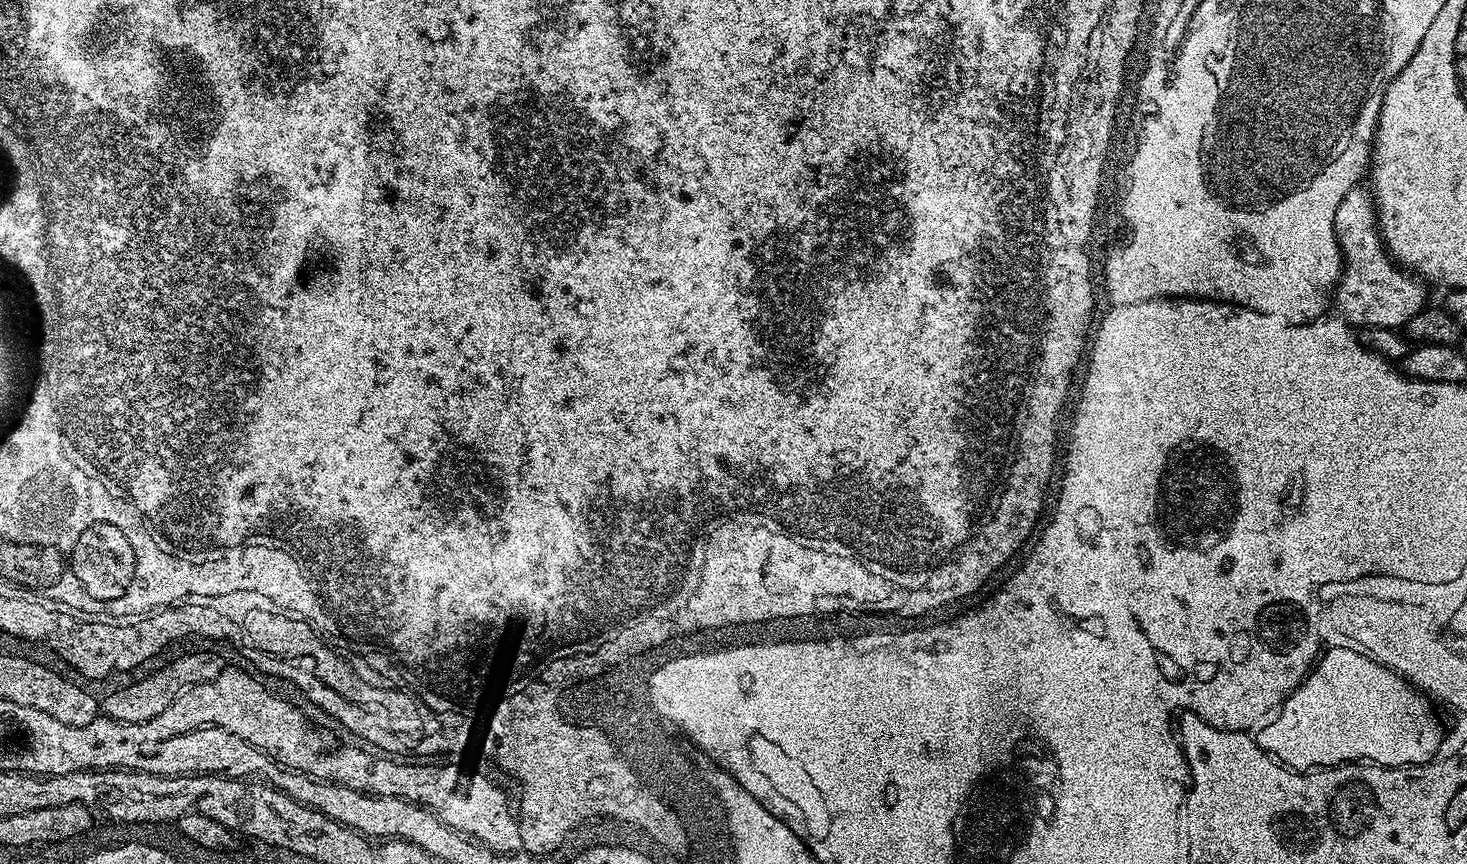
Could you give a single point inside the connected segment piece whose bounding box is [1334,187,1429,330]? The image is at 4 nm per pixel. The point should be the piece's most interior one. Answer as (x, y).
(1374, 291)

